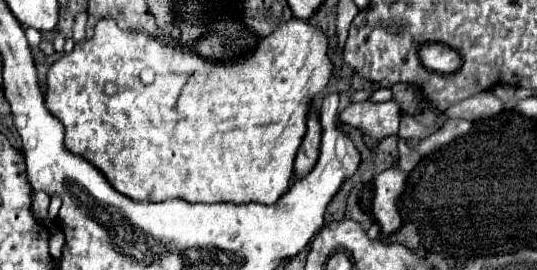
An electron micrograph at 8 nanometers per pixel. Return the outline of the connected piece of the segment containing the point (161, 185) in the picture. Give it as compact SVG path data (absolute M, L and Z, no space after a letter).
M100 19L96 25L96 35L92 39L86 39L82 43L76 43L74 49L66 55L62 55L50 69L46 77L46 109L58 117L64 125L64 147L86 159L88 163L96 165L96 169L102 171L106 181L120 191L122 195L136 199L136 201L166 201L170 197L184 199L188 203L264 203L272 205L276 203L290 187L290 175L294 171L294 159L296 151L304 139L306 133L306 115L308 115L308 103L316 93L320 93L328 79L330 79L332 63L328 59L328 37L314 29L310 23L300 19L290 19L288 23L280 25L272 35L260 39L254 53L248 53L246 57L232 61L232 63L208 63L206 59L200 59L192 51L184 51L180 47L170 47L160 43L158 39L136 33L136 31L122 31L112 19Z

